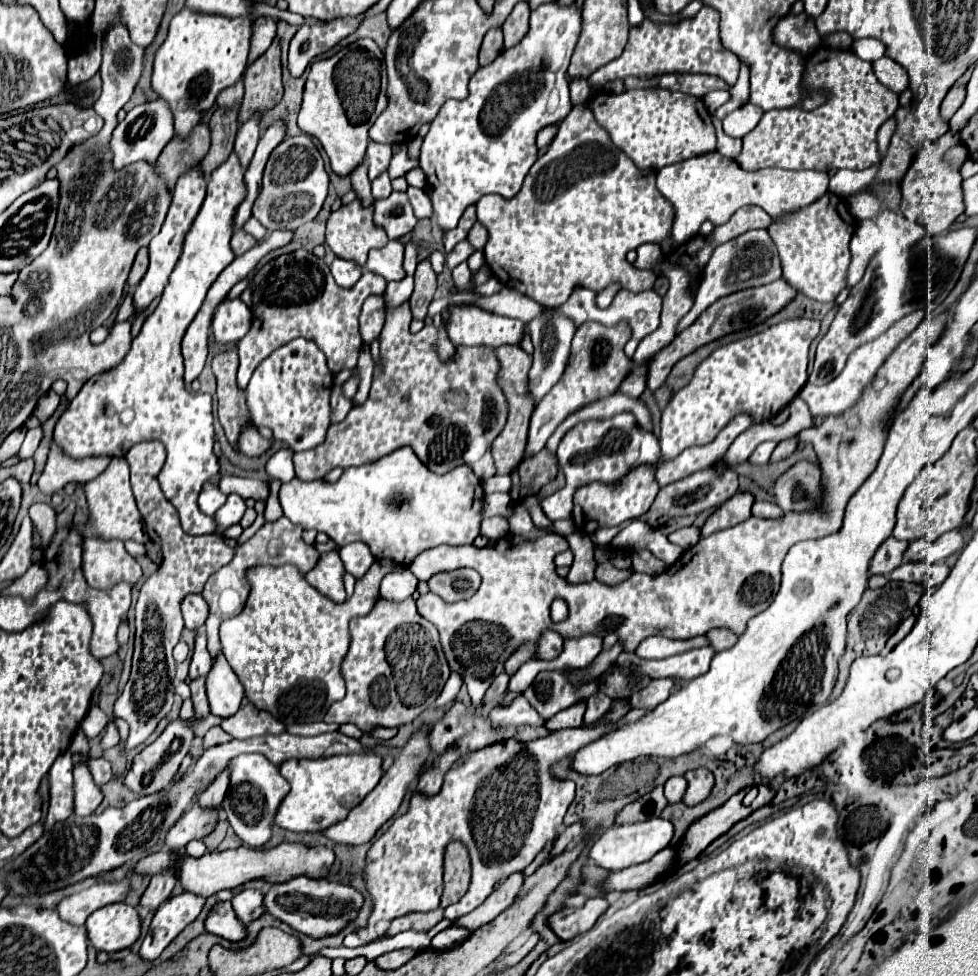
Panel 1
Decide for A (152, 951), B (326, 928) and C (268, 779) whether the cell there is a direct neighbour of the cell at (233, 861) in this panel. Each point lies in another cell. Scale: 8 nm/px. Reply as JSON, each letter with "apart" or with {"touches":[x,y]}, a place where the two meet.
{"A":{"touches":[196,894]},"B":{"touches":[299,875]},"C":{"touches":[252,846]}}

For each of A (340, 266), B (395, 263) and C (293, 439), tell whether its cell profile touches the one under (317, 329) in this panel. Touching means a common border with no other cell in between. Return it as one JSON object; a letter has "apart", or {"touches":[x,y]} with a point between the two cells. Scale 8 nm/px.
{"A":{"touches":[342,286]},"B":{"touches":[376,274]},"C":{"touches":[288,342]}}

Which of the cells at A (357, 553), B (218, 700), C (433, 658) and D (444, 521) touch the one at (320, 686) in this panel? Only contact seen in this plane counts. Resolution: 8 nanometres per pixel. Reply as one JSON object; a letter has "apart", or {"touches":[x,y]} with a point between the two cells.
{"A":{"touches":[367,571]},"B":{"touches":[233,672]},"C":{"touches":[345,655]},"D":{"touches":[391,560]}}

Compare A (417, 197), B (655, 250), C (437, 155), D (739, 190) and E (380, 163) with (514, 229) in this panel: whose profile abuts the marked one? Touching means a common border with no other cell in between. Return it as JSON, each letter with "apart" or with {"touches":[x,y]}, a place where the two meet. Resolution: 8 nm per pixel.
{"A":"apart","B":{"touches":[656,243]},"C":{"touches":[514,194]},"D":{"touches":[671,206]},"E":"apart"}

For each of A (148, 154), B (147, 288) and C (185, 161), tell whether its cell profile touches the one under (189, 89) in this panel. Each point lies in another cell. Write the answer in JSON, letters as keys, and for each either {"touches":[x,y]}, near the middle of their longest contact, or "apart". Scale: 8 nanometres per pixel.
{"A":{"touches":[171,113]},"B":"apart","C":{"touches":[188,134]}}

